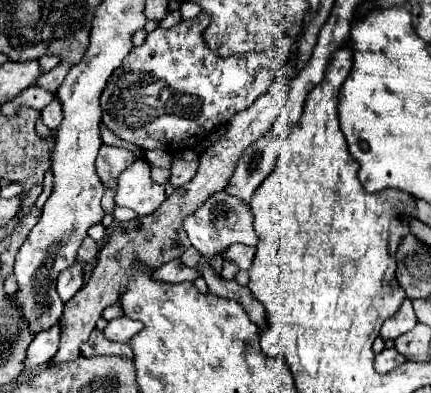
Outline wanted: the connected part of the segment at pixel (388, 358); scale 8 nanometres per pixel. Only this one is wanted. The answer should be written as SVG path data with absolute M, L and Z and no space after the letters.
M385 348L383 352L379 352L375 356L375 370L379 374L387 374L387 372L391 372L393 368L397 368L403 362L405 362L405 356L401 356L395 348Z

